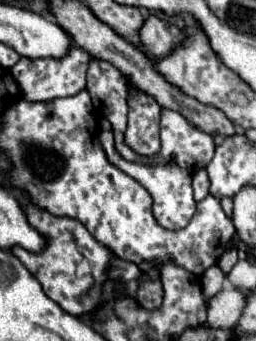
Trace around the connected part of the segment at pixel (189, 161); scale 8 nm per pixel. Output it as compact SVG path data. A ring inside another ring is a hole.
M163 109L161 111L161 149L153 163L175 161L189 173L207 167L215 153L215 141L209 133L191 125L181 113Z

